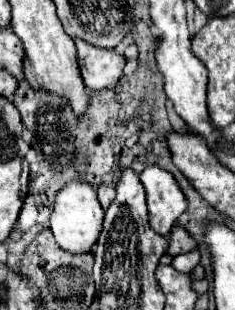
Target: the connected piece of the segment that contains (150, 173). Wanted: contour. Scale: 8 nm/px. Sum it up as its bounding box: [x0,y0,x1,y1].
[141,167,187,237]

